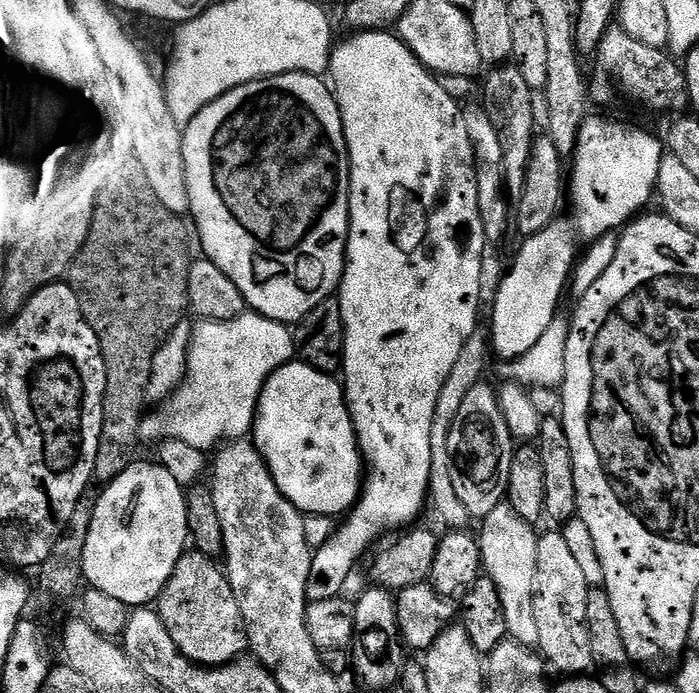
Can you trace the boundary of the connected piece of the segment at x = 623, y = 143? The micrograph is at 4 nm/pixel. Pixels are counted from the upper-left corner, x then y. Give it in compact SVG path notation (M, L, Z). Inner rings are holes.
M589 115L580 127L579 143L570 162L570 208L572 204L572 224L577 234L587 242L595 242L601 236L623 229L629 221L641 215L647 209L644 207L654 200L660 161L665 155L666 148L659 135L651 136L628 124L615 124L604 116Z

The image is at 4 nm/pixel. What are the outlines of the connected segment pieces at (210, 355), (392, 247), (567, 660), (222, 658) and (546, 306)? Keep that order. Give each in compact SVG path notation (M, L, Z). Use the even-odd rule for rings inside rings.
M245 310L230 323L213 320L197 323L184 383L155 409L153 416L145 415L140 424L143 439L174 440L205 454L225 442L245 439L256 422L256 407L264 389L262 382L293 360L294 336L289 325L251 310Z
M357 31L335 45L330 61L331 87L340 113L342 126L346 134L348 157L352 163L350 170L350 226L348 227L348 258L344 261L344 277L340 280L338 299L342 310L344 323L344 362L342 365L342 383L344 385L344 401L354 422L356 441L360 444L360 455L367 468L367 476L362 484L362 491L356 507L347 513L344 525L339 525L338 531L332 535L322 547L315 549L310 570L310 582L306 586L306 594L311 602L326 602L335 600L341 595L344 583L352 576L356 563L364 556L364 551L375 542L379 536L392 532L395 528L407 529L415 525L420 511L429 503L430 495L430 430L434 422L434 406L438 402L438 394L442 394L442 385L450 378L450 370L454 370L454 362L458 362L458 354L466 346L468 339L478 330L476 319L480 316L480 283L484 280L484 227L482 214L478 214L478 178L476 177L476 159L474 146L470 142L470 134L466 132L466 122L461 105L446 90L442 90L439 79L429 72L416 55L404 45L399 35L391 31Z
M552 530L538 539L538 578L534 586L534 619L538 621L538 652L549 665L552 664L560 674L584 674L592 668L590 650L590 630L586 618L586 604L590 585L582 575L576 561L567 546L563 531Z
M195 550L185 551L170 582L158 597L158 611L160 621L166 626L170 638L174 638L174 646L178 646L180 653L193 664L206 668L222 668L226 664L235 664L249 651L242 610L238 610L238 598L234 598L234 590L230 586L225 569L211 556L203 556Z
M564 218L553 220L549 228L527 237L523 243L520 253L516 256L516 261L512 264L512 269L508 272L508 277L501 282L500 289L496 292L496 301L492 304L490 348L495 355L497 352L504 362L511 362L520 356L525 356L536 345L538 338L542 338L542 334L546 334L546 330L557 319L556 307L560 304L560 295L563 294L567 284L569 287L570 277L578 263L576 236Z

